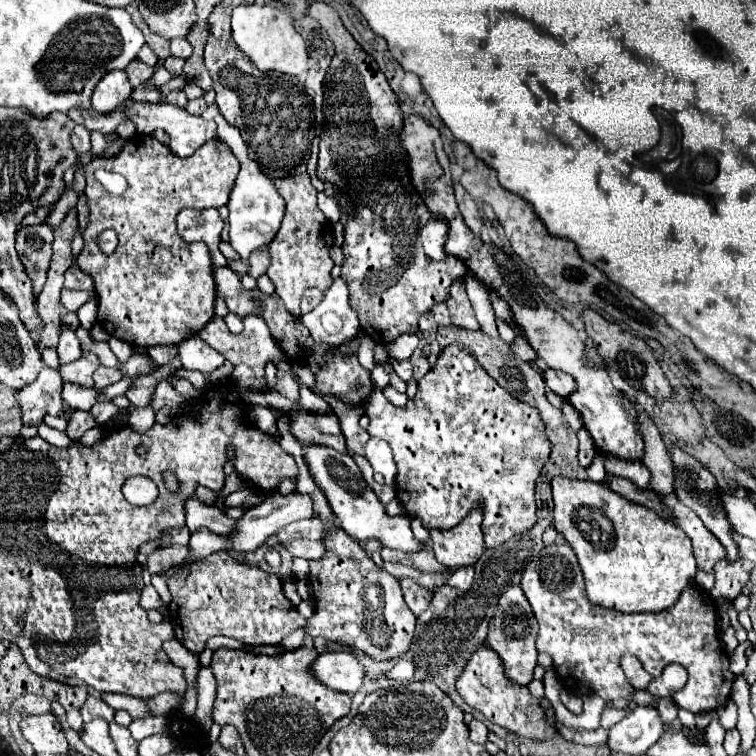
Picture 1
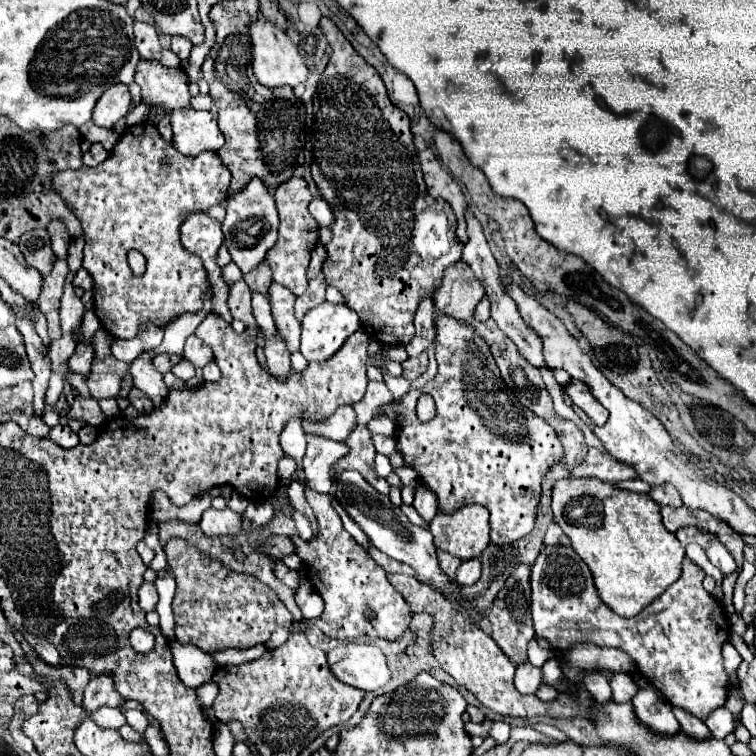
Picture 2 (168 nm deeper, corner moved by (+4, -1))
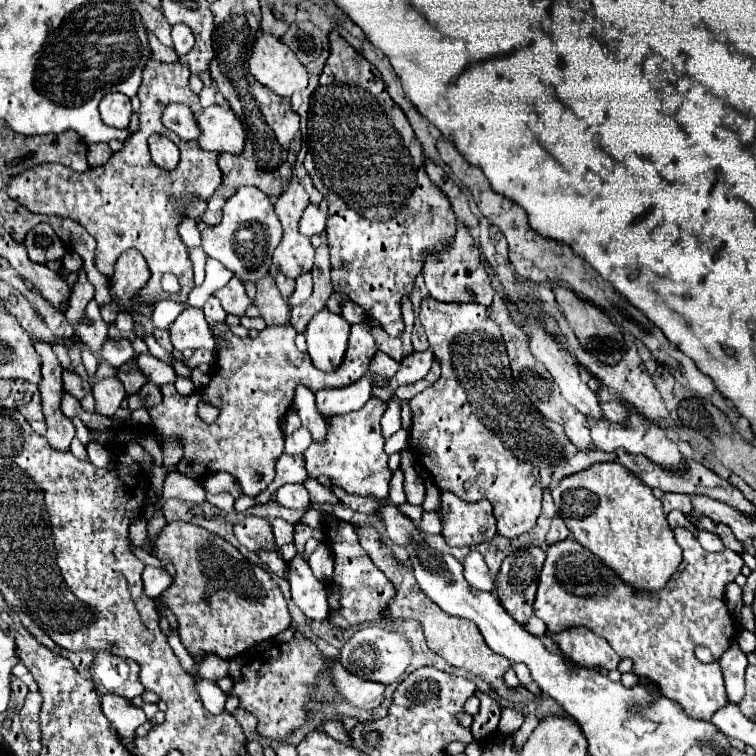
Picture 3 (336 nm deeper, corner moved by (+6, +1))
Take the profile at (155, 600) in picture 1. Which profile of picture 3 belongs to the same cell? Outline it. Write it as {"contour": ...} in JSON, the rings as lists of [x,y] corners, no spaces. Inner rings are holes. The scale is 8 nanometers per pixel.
{"contour":[[[154,566],[144,568],[144,592],[150,598],[158,598],[170,584],[172,576],[166,572],[166,568],[154,568]]]}

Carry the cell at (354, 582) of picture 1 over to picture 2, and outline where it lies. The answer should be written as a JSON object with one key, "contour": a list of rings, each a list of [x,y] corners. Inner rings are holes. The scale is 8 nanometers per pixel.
{"contour":[[[308,492],[306,498],[318,522],[318,534],[314,534],[312,540],[302,540],[298,536],[294,538],[294,544],[298,548],[298,556],[304,562],[306,578],[324,600],[324,612],[314,620],[294,622],[290,626],[290,632],[296,634],[304,632],[310,626],[318,626],[326,636],[336,640],[356,640],[360,636],[368,636],[392,642],[402,638],[412,620],[412,612],[400,592],[396,592],[390,584],[388,574],[344,530],[342,520],[334,510],[332,498],[328,494]]]}

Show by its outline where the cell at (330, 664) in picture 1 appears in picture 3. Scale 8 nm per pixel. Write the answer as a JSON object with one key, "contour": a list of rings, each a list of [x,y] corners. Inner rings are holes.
{"contour":[[[366,626],[366,628],[356,630],[354,636],[342,646],[340,662],[348,672],[352,672],[360,678],[368,678],[368,680],[380,682],[380,684],[392,684],[392,682],[398,682],[398,678],[410,666],[412,656],[414,656],[412,644],[404,634],[390,632],[380,626]]]}

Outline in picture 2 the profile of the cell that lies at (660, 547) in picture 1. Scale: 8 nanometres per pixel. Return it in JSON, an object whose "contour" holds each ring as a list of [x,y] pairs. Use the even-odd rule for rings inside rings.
{"contour":[[[564,478],[552,488],[552,510],[554,522],[570,538],[574,552],[586,560],[592,572],[596,592],[600,600],[618,616],[632,618],[640,614],[648,604],[652,604],[670,584],[680,578],[684,546],[678,542],[676,534],[666,532],[660,516],[660,506],[650,500],[648,494],[636,494],[628,490],[618,490],[614,484],[596,478]]]}

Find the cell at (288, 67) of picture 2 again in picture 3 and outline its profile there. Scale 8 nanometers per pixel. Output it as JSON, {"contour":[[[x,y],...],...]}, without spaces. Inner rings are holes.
{"contour":[[[262,34],[248,60],[250,74],[280,98],[290,98],[308,86],[308,72],[296,54],[272,34]]]}

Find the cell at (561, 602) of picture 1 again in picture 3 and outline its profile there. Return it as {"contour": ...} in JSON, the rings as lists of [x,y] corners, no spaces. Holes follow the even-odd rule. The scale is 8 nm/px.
{"contour":[[[678,526],[673,531],[680,548],[682,548],[682,562],[668,580],[668,584],[662,590],[636,590],[622,582],[622,578],[604,564],[598,556],[594,556],[590,550],[586,550],[582,544],[578,544],[572,538],[566,538],[562,542],[556,542],[548,546],[548,556],[544,562],[544,568],[540,572],[540,584],[534,600],[534,614],[542,618],[548,626],[548,632],[560,632],[570,626],[586,626],[592,632],[604,636],[610,646],[616,650],[620,658],[632,658],[634,668],[632,672],[638,678],[646,678],[654,686],[660,688],[660,692],[674,702],[680,702],[688,714],[694,718],[710,720],[716,710],[728,704],[726,688],[724,688],[724,676],[720,670],[720,656],[730,648],[730,630],[736,630],[734,618],[728,612],[724,592],[730,582],[740,574],[744,560],[740,554],[724,548],[720,552],[706,552],[692,536],[692,532],[684,526]],[[706,646],[710,648],[714,660],[710,664],[704,664],[696,658],[694,648]]]}

